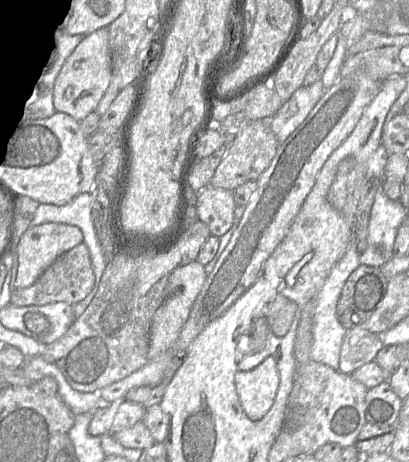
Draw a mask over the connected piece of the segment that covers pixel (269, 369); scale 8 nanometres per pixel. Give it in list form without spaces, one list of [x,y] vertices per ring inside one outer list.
[[[270,356],[253,370],[238,371],[235,385],[248,419],[261,419],[271,408],[278,391],[279,372],[276,359]]]

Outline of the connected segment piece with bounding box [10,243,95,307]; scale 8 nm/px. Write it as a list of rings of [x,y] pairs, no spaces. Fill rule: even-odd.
[[[84,243],[59,256],[29,287],[14,290],[11,296],[11,305],[43,306],[54,302],[64,302],[73,305],[82,301],[93,289],[95,274],[92,267],[90,253]]]

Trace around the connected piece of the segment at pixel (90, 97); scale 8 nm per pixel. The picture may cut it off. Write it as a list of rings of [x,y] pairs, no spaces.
[[[104,27],[82,40],[64,61],[52,87],[51,100],[55,112],[65,113],[78,122],[82,121],[95,111],[111,82],[111,78],[109,33],[107,27]]]

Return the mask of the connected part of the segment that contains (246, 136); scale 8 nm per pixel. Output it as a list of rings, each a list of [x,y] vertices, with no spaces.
[[[269,120],[246,121],[229,144],[226,155],[221,160],[210,180],[210,186],[234,191],[247,181],[257,180],[270,165],[277,152],[278,146],[279,142],[269,127]]]

